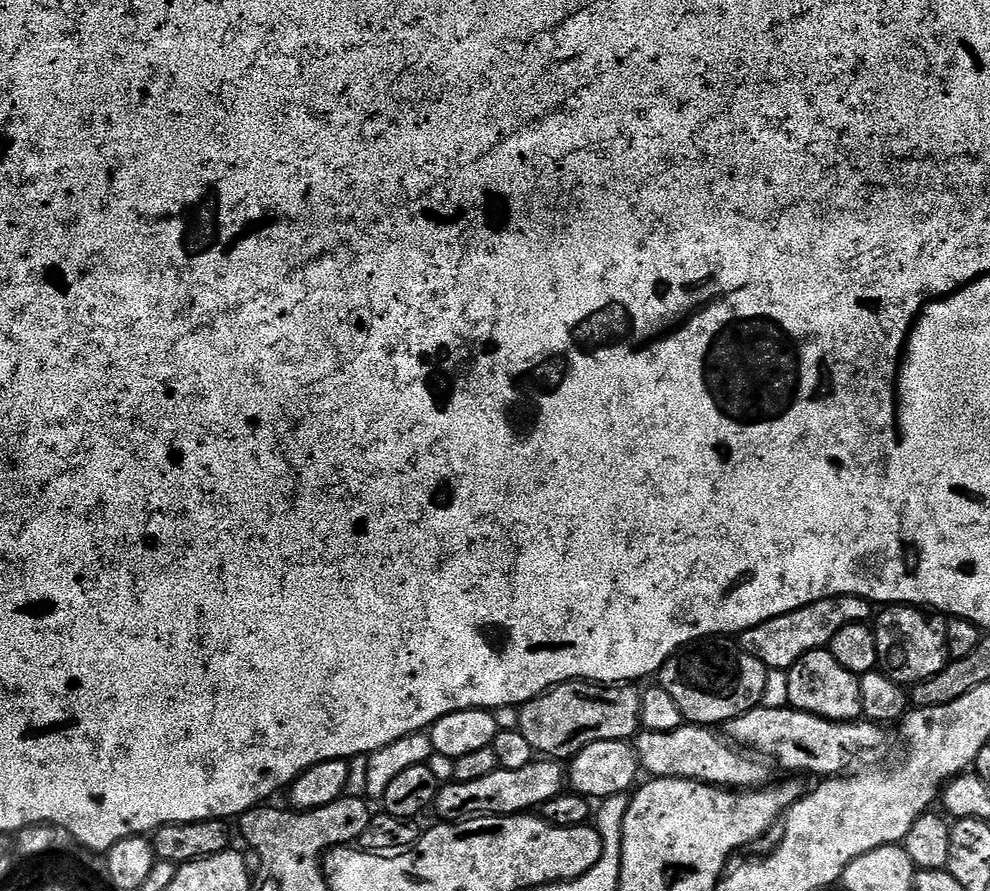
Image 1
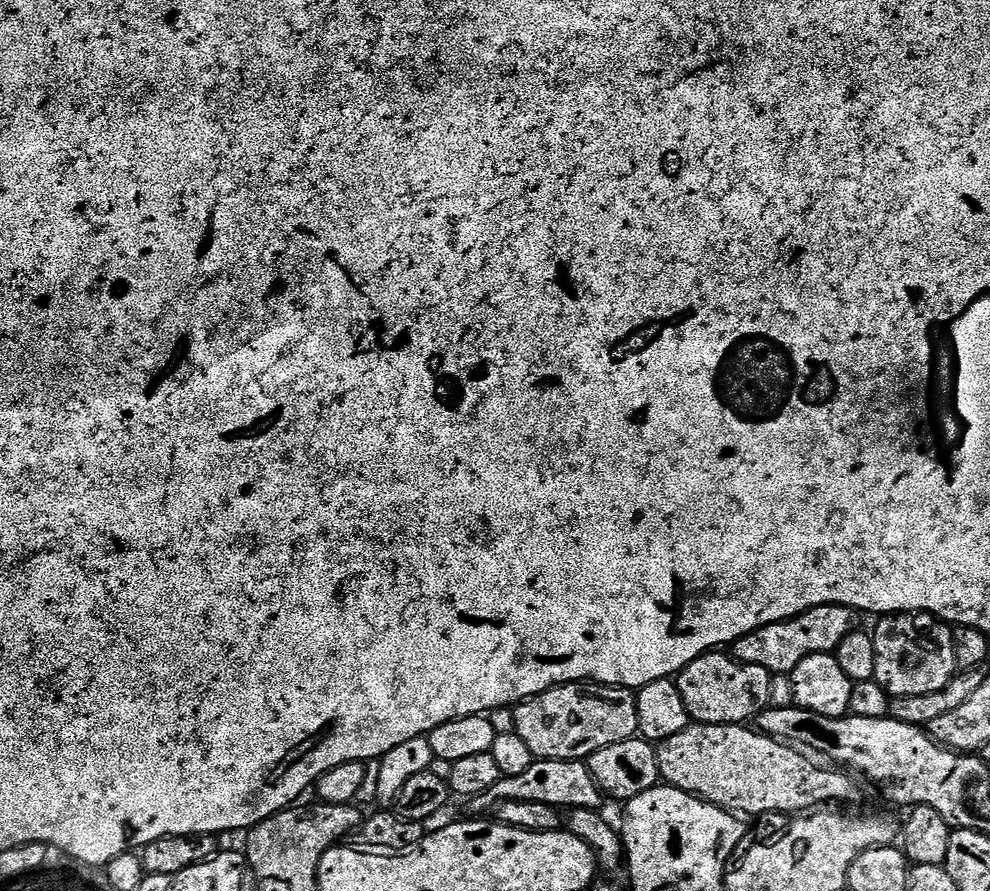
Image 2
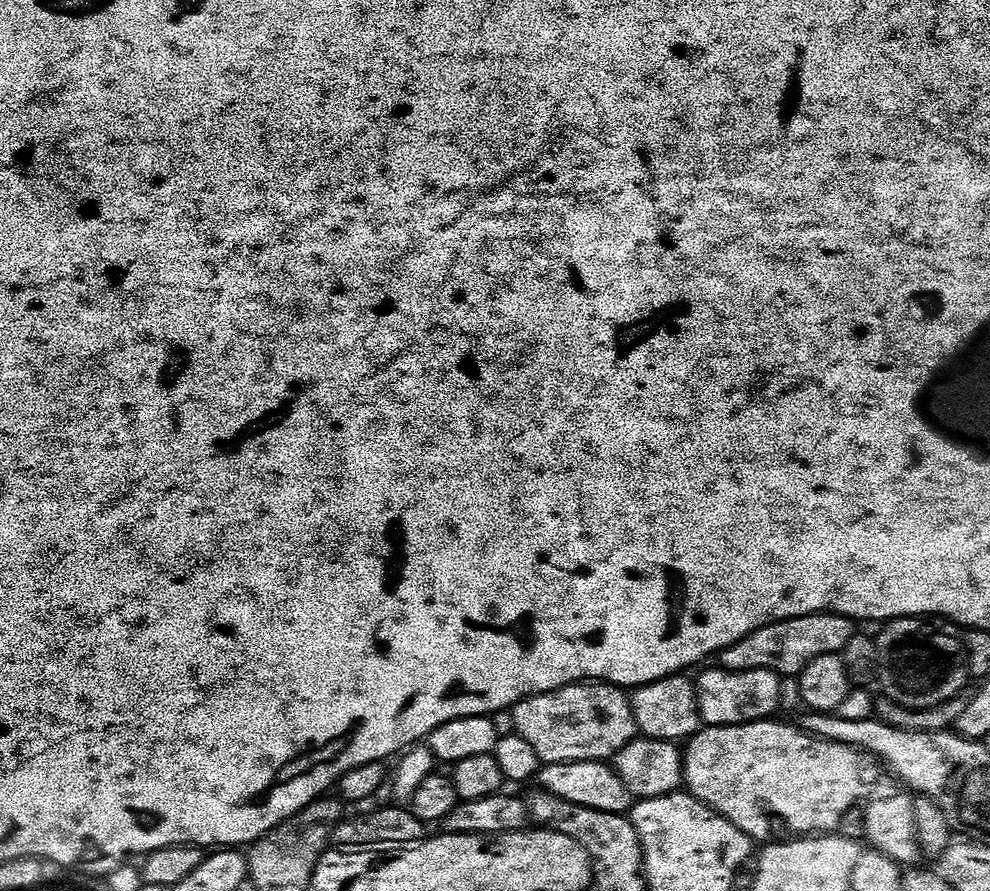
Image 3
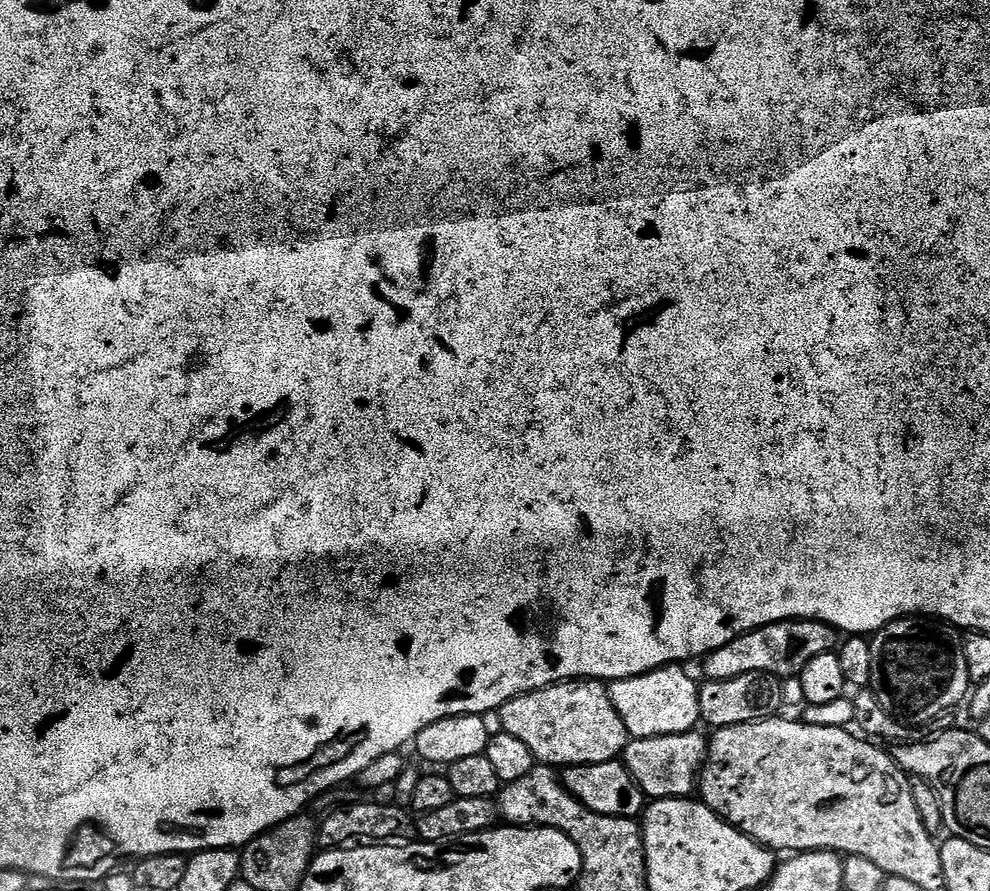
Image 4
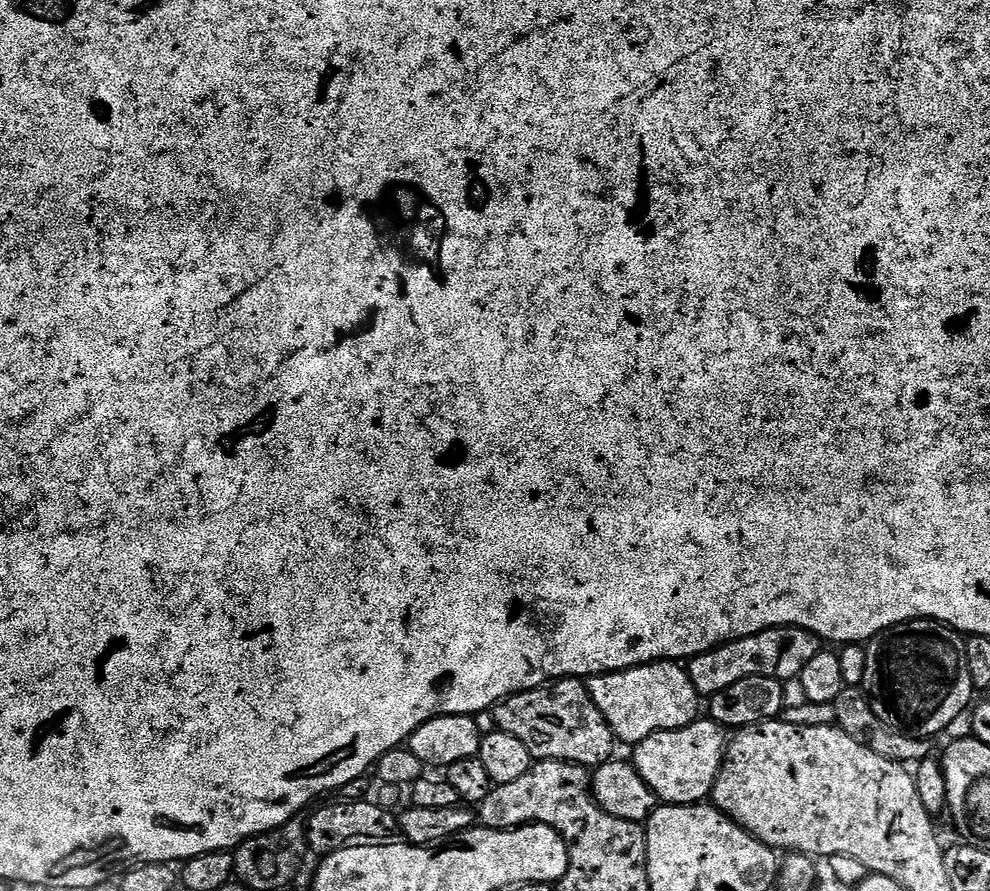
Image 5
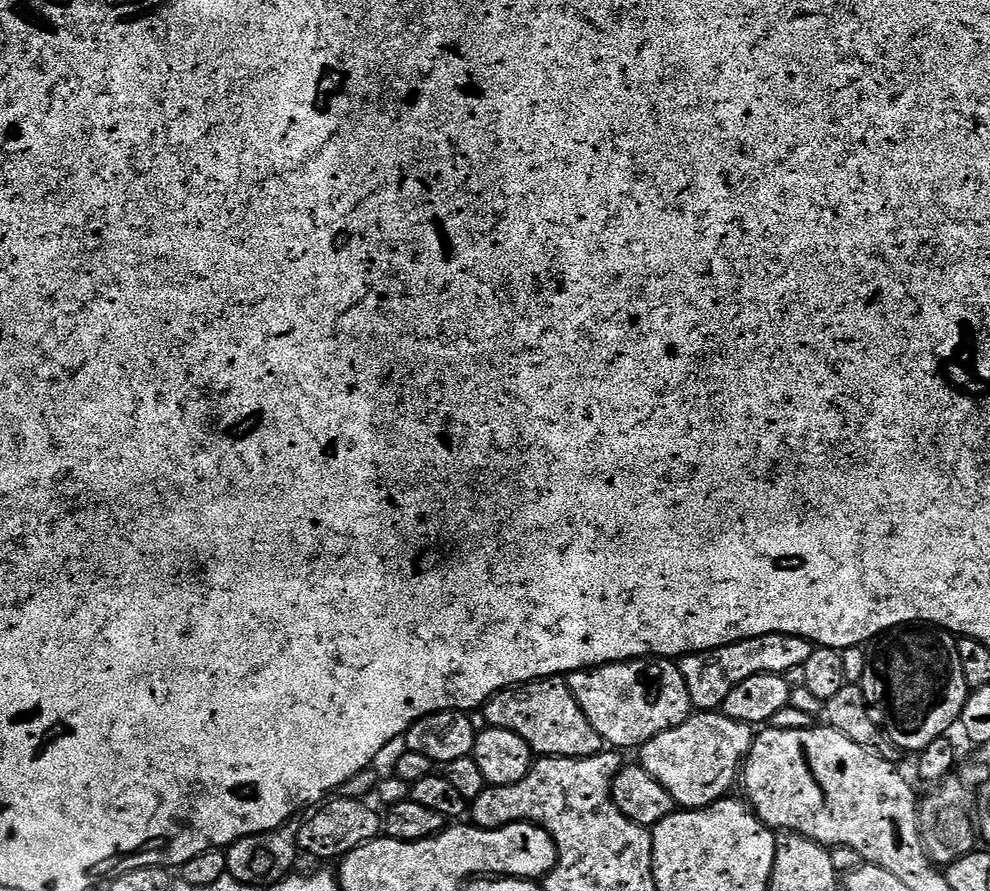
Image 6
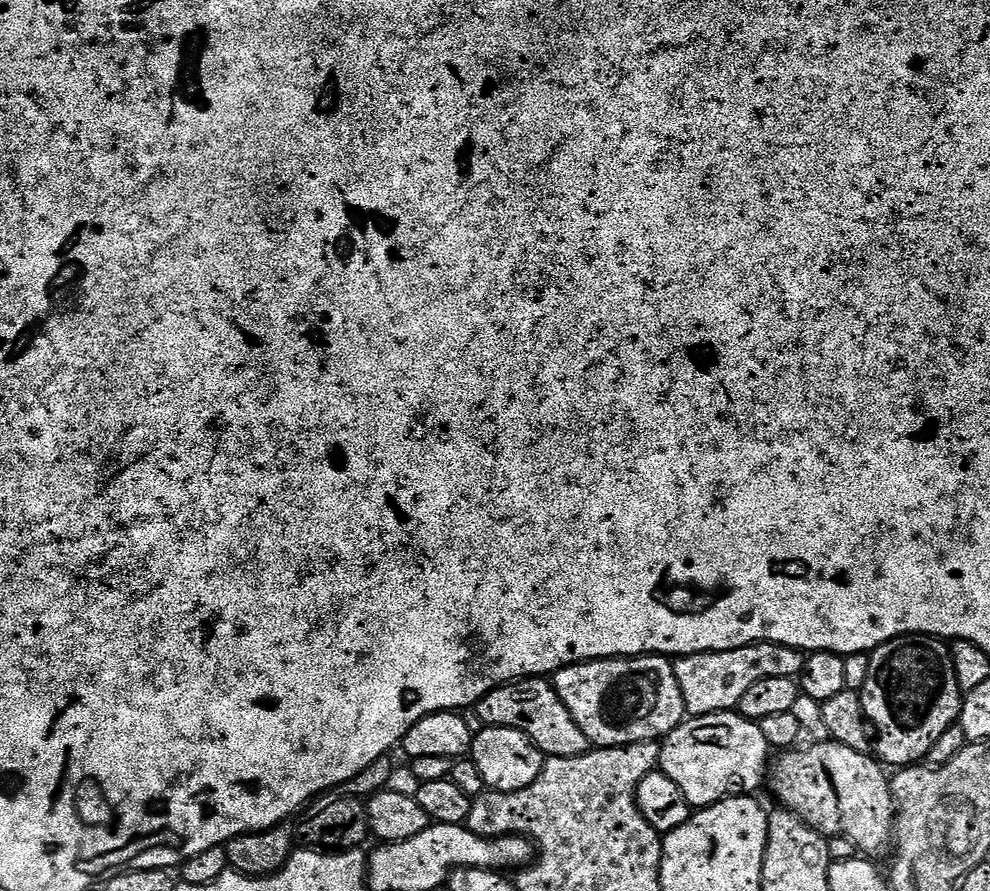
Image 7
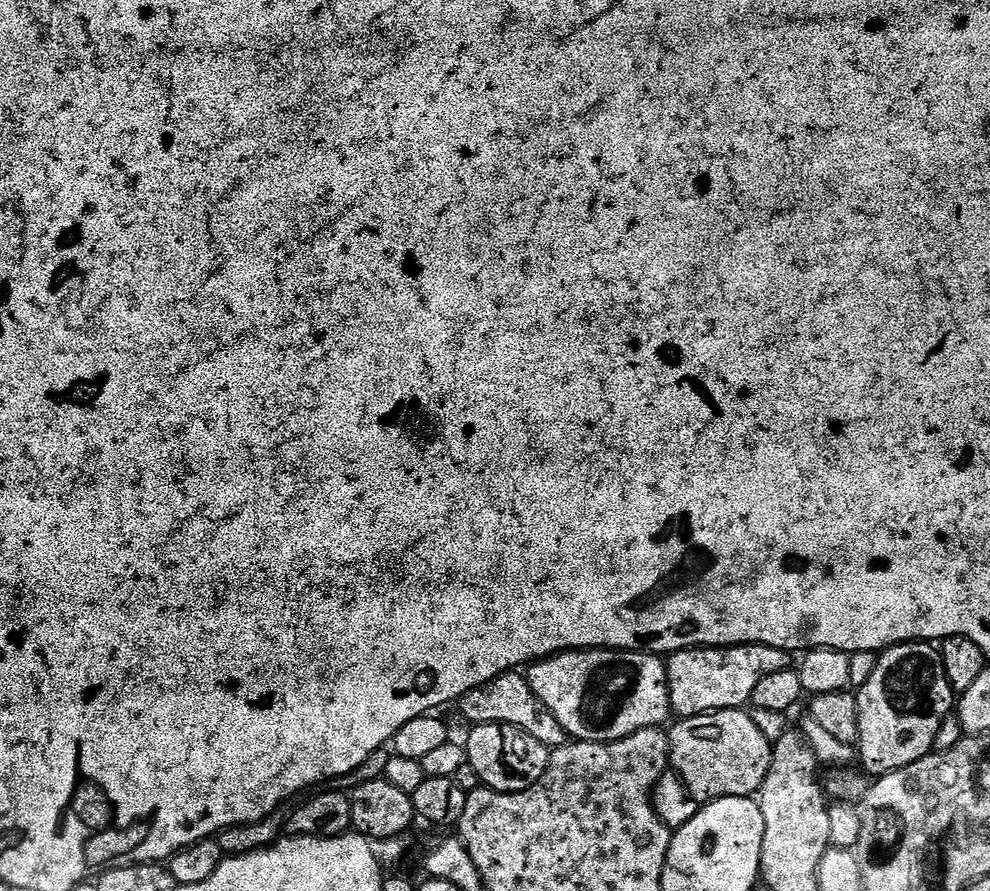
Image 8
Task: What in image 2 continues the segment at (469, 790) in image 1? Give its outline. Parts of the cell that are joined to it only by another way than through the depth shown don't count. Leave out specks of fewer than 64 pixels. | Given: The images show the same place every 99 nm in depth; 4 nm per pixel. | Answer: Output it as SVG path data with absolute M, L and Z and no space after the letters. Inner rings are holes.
M533 759L530 770L526 774L506 776L498 781L490 790L471 801L473 813L484 814L487 808L495 809L497 806L517 800L518 802L542 802L552 808L561 810L575 810L578 808L601 807L602 793L592 777L592 769L587 763L578 760L541 760Z

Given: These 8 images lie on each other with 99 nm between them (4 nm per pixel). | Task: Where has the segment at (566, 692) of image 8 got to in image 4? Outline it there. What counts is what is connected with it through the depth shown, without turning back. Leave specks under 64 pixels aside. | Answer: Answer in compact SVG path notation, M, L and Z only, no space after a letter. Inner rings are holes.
M680 666L659 668L634 678L614 680L607 685L608 697L631 739L682 734L693 731L701 723L700 689L697 681L692 681L682 669Z

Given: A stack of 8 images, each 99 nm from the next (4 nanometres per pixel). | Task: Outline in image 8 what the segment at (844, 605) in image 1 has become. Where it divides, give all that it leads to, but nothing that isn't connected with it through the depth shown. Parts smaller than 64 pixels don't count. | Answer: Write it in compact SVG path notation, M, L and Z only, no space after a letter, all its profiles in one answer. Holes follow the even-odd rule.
M733 644L731 648L684 648L671 653L666 663L672 712L681 720L689 720L706 712L743 709L762 678L790 667L790 656L781 648L765 644Z

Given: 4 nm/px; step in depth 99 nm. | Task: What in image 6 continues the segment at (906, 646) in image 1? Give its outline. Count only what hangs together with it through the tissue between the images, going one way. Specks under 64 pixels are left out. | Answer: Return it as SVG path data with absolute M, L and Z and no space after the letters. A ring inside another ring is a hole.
M905 626L885 632L871 645L868 665L859 686L864 691L864 697L868 699L869 705L879 713L882 720L884 715L887 739L905 753L918 754L938 737L948 736L952 724L954 728L966 706L970 690L966 686L966 677L962 675L962 661L958 659L956 641L957 637L943 628Z

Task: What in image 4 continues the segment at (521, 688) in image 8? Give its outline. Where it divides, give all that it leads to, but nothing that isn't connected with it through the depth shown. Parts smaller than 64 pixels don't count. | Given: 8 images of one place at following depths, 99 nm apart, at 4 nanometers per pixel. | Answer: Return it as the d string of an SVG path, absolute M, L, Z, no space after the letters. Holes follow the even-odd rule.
M566 680L563 684L552 684L548 688L539 688L536 692L527 692L518 698L514 698L510 702L506 702L498 709L498 717L500 716L499 727L506 734L510 734L510 738L518 738L530 749L530 754L541 765L544 766L571 766L573 764L601 764L602 762L610 762L611 760L620 760L624 755L624 748L630 739L626 726L622 722L622 718L618 718L618 712L614 710L612 699L608 697L607 687L598 680Z

